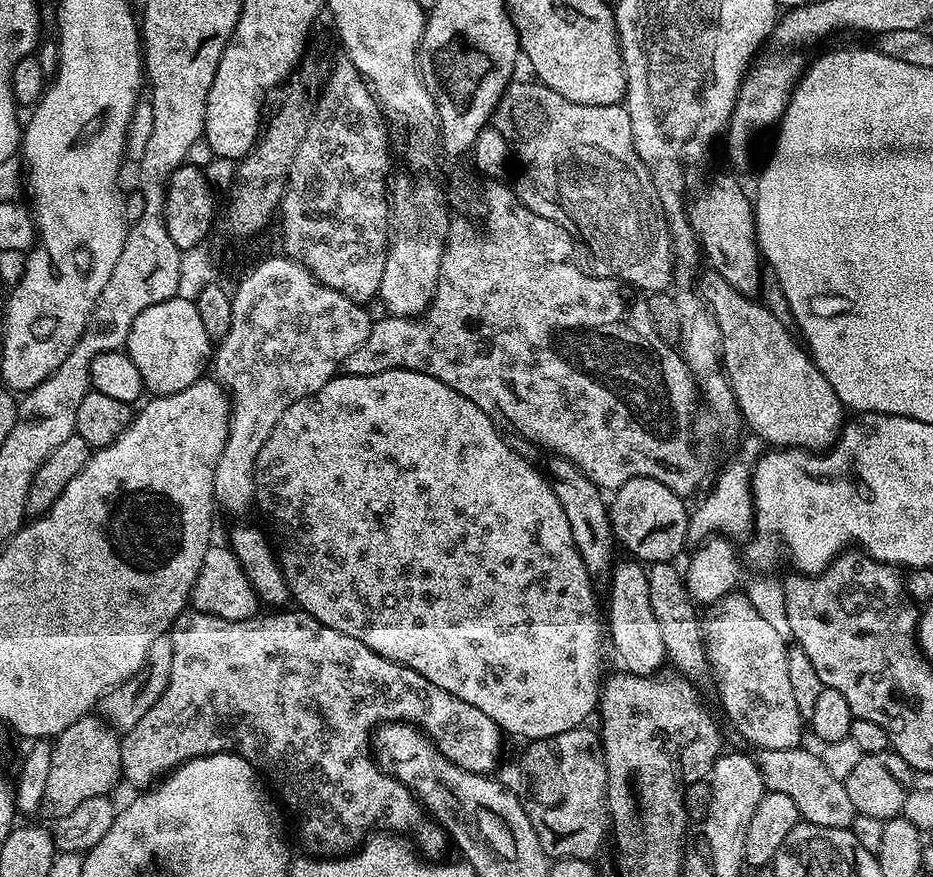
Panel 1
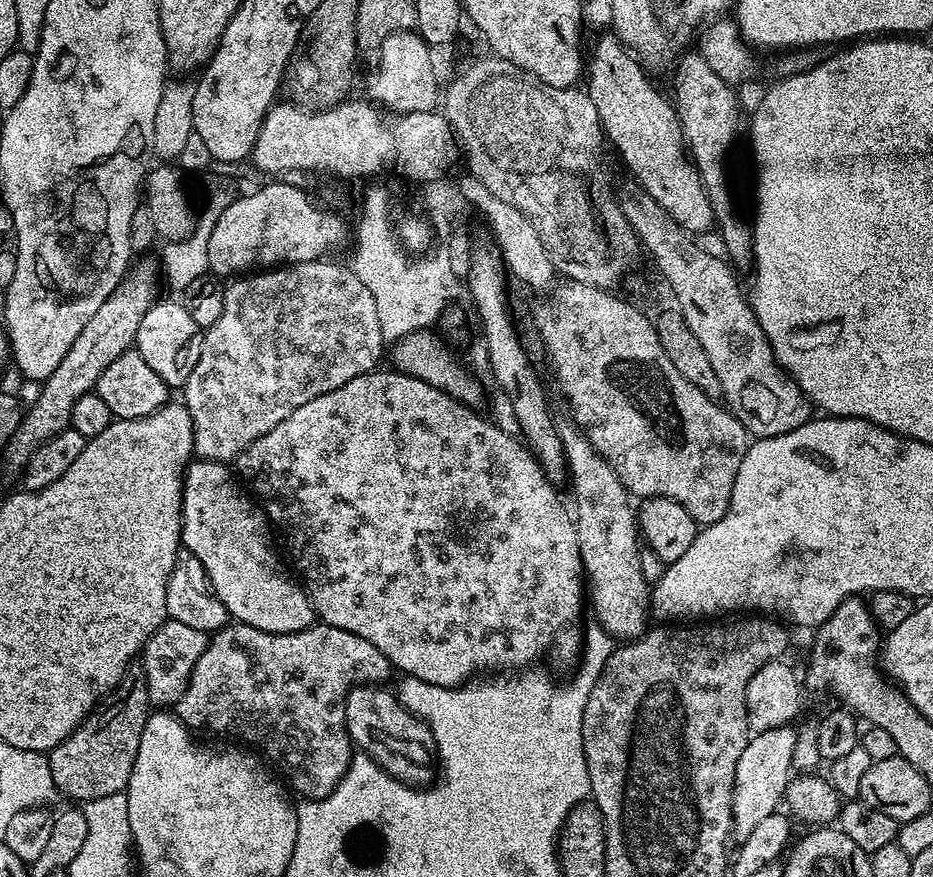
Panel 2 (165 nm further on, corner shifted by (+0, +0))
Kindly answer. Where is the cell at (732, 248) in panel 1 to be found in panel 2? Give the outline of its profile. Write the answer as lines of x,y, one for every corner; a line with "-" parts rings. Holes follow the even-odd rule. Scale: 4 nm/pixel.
614,34
600,36
592,52
586,56
586,91
598,110
600,125
607,141
616,146
624,164
633,172
641,188
645,188
689,234
712,228
714,219
710,198
700,172
690,159
673,101
652,85
649,73
633,53

